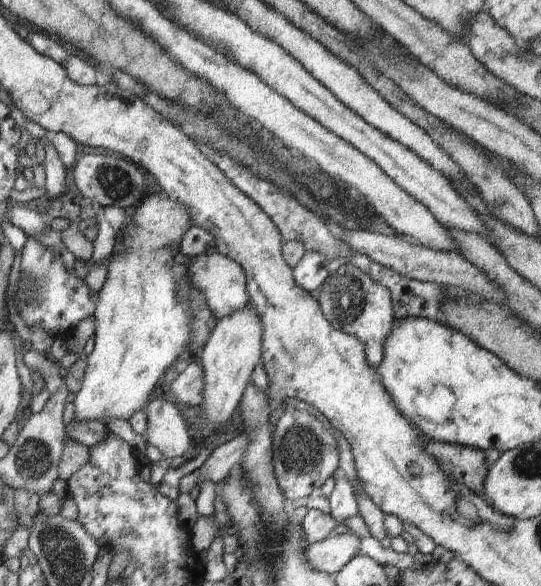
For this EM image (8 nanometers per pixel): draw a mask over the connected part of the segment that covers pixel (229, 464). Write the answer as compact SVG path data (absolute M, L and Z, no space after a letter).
M242 431L234 440L218 446L202 468L198 468L180 480L180 494L192 492L192 488L197 486L200 480L210 480L210 482L219 484L220 480L226 478L228 472L231 473L233 468L240 465L248 444L250 440L246 432Z

